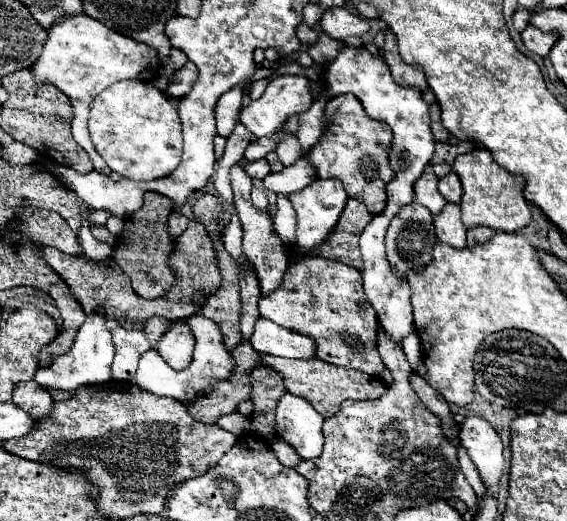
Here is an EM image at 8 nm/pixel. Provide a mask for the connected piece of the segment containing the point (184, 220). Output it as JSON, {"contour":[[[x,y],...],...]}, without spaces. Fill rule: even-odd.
{"contour":[[[175,210],[171,216],[169,216],[169,234],[171,236],[181,236],[183,234],[183,230],[187,228],[187,224],[189,224],[189,218],[185,216],[185,214],[181,214],[179,210]]]}

